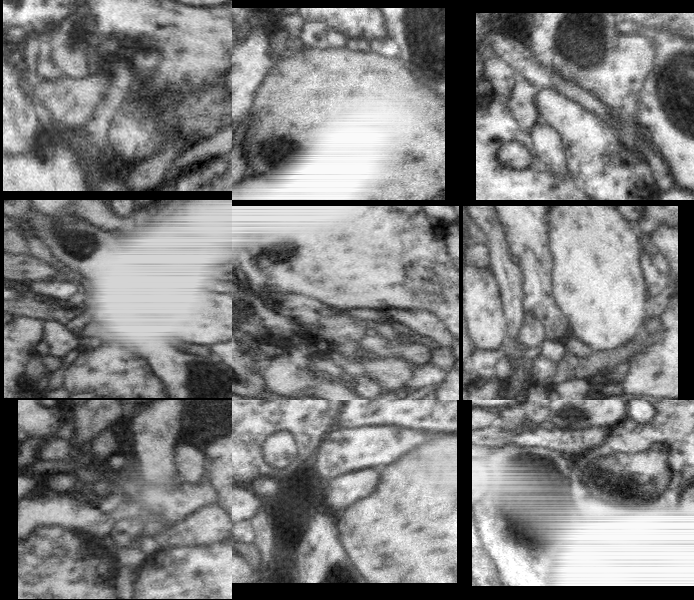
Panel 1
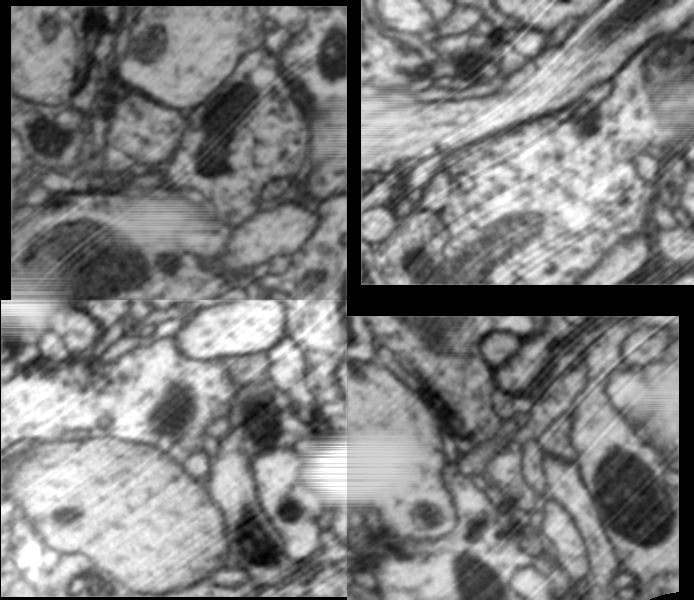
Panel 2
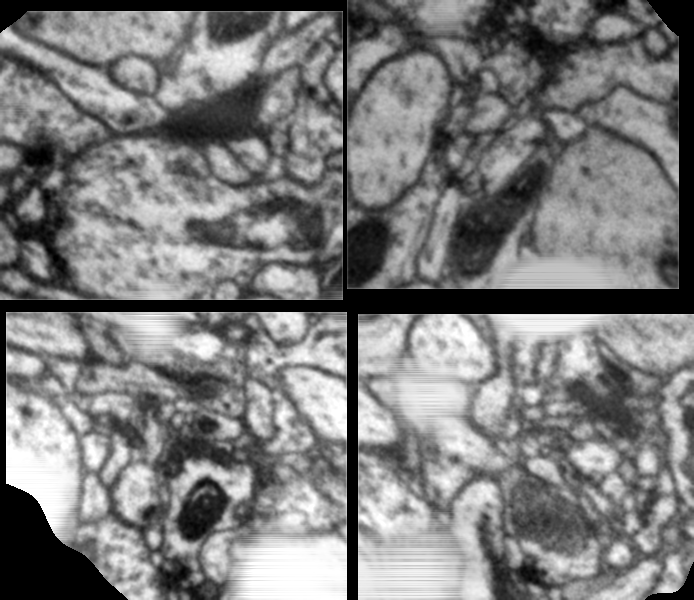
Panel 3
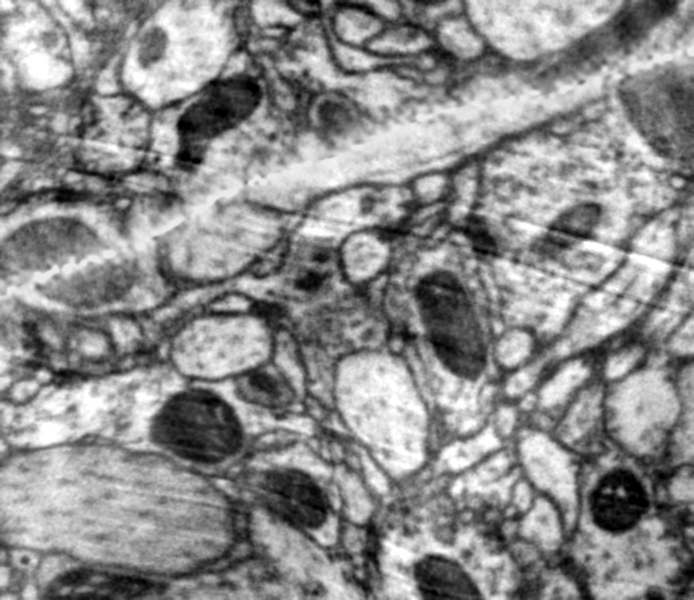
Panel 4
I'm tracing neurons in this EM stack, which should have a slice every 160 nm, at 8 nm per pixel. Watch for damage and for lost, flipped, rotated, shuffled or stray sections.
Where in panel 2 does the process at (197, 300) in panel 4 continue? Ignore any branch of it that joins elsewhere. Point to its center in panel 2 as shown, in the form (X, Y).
(329, 303)

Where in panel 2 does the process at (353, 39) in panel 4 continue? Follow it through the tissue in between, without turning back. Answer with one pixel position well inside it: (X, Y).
(397, 8)

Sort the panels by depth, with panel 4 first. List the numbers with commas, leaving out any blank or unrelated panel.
4, 2, 3, 1

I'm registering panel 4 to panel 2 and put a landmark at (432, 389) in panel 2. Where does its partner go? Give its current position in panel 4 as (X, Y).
(442, 393)

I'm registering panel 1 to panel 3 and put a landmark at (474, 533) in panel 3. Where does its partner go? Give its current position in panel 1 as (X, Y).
(298, 397)

